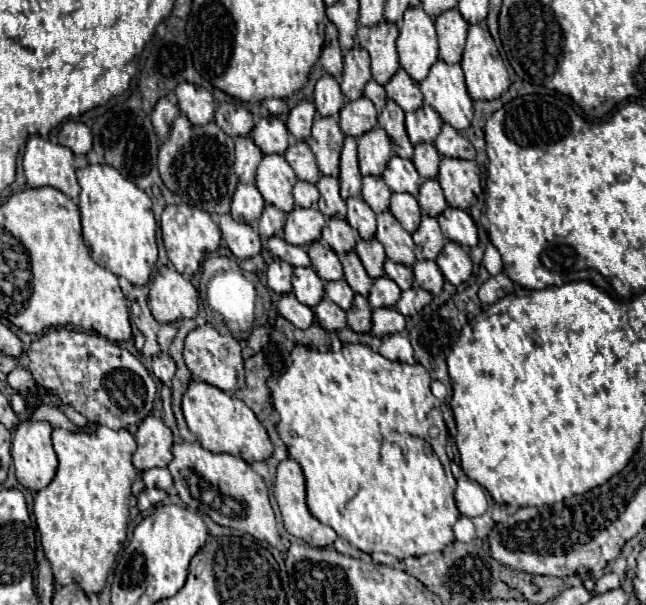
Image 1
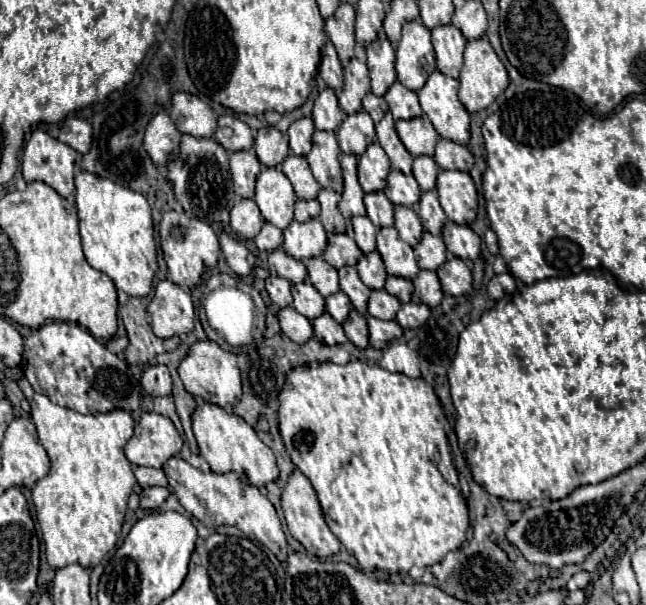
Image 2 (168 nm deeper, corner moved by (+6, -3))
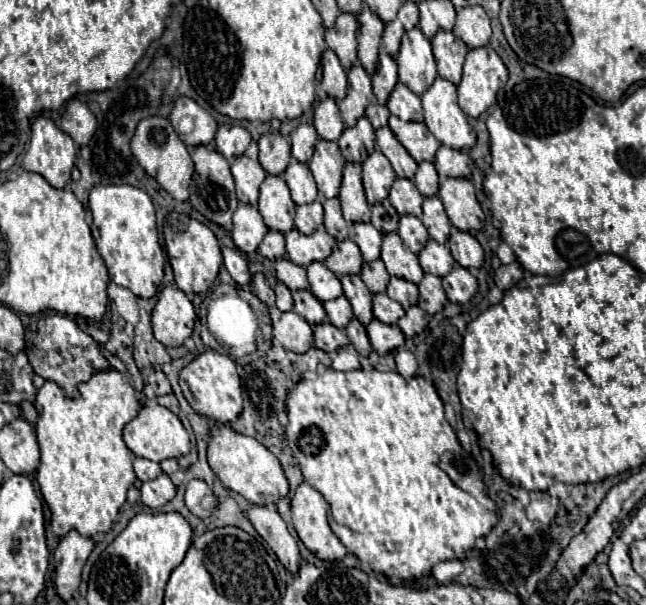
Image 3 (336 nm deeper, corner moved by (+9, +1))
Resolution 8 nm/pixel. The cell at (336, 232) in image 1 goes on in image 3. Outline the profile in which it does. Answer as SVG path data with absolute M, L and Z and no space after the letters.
M344 239L344 241L336 241L336 247L332 249L332 255L324 263L332 273L342 277L346 273L358 273L362 269L364 259L360 255L358 245L350 239Z

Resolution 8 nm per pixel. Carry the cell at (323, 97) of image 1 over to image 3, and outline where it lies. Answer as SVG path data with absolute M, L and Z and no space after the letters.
M326 97L318 103L318 107L314 109L314 127L316 127L320 139L338 141L338 137L344 131L344 123L342 123L340 109L334 99Z

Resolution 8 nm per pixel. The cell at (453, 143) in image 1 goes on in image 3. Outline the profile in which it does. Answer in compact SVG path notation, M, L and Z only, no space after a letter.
M440 145L434 165L442 179L444 177L470 177L472 169L474 169L474 161L470 159L468 151L452 149L446 145Z

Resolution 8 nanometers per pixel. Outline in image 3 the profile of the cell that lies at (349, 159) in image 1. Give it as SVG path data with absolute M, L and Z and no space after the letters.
M346 163L344 167L344 179L340 185L340 205L342 205L342 213L344 219L348 223L354 221L370 221L370 209L366 205L366 197L364 197L364 187L362 187L362 165L360 163Z

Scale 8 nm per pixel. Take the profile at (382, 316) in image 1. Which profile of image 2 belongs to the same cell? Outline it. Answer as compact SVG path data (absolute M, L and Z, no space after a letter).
M369 315L367 325L369 325L369 343L375 349L385 349L391 341L403 337L403 329L395 321L381 321Z

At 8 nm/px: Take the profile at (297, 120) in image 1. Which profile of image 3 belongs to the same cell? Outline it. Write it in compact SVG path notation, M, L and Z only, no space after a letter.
M302 123L290 133L290 145L292 145L292 157L296 161L306 163L314 153L314 143L318 141L318 133L314 125Z

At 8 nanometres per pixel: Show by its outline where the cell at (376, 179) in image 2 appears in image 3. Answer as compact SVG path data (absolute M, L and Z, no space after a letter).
M380 149L368 155L362 163L362 183L366 191L366 199L370 205L380 203L388 197L388 191L396 179L396 173L392 171L392 165L382 155Z

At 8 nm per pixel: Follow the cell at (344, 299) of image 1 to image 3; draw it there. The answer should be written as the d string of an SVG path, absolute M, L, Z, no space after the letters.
M344 295L324 303L324 309L328 313L330 323L336 325L338 329L344 329L348 325L348 321L352 319L352 305L350 305L350 301Z

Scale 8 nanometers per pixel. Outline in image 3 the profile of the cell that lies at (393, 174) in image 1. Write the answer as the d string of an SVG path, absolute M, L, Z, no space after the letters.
M400 177L394 181L394 185L390 189L390 195L388 195L388 201L394 205L394 209L400 215L416 215L416 217L420 217L422 199L424 197L416 189L414 181L400 179Z

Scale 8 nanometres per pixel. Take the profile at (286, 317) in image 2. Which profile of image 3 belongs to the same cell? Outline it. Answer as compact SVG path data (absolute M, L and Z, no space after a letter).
M284 311L274 323L274 337L290 351L304 353L312 345L312 327L294 311Z

